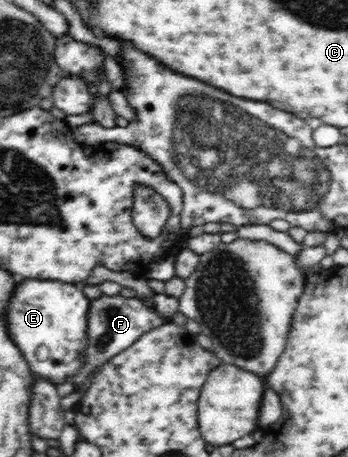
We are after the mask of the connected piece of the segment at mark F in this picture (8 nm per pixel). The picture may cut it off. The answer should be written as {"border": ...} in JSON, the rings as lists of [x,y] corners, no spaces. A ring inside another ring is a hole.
{"border":[[[103,294],[101,297],[91,300],[84,364],[79,368],[78,374],[75,375],[75,381],[84,381],[95,367],[101,367],[103,363],[107,364],[108,361],[111,361],[111,357],[129,349],[143,333],[163,325],[167,320],[155,312],[152,307],[149,307],[148,301],[140,300],[138,297],[127,298],[121,294],[109,297]]]}

